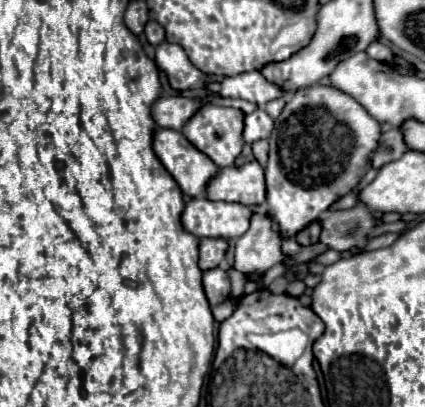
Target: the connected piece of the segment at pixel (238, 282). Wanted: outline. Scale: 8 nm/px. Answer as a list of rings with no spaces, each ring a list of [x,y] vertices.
[[[229,268],[227,272],[229,272],[229,278],[231,278],[231,286],[233,286],[231,296],[233,296],[235,300],[239,300],[239,298],[245,294],[245,292],[243,292],[243,288],[245,288],[247,276],[245,276],[245,274],[241,274],[241,272],[237,272],[235,268]]]

